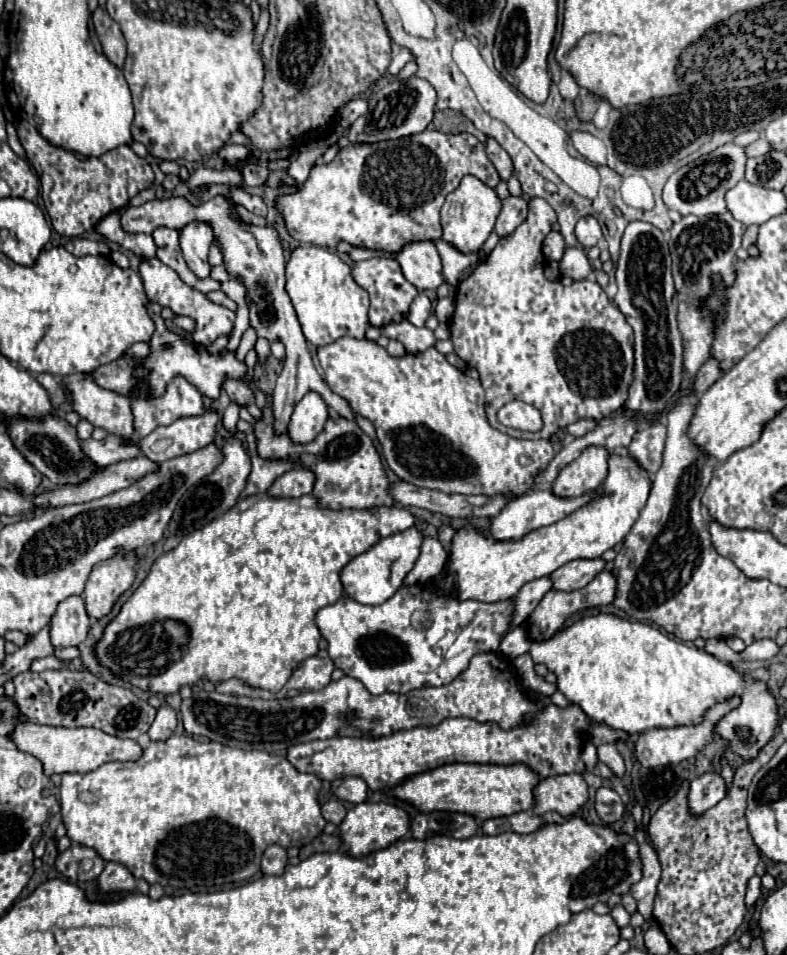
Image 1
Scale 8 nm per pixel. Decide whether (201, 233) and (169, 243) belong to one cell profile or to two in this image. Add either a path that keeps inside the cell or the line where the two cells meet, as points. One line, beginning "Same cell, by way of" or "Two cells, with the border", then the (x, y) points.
Two cells, with the border (179, 231), (180, 247), (189, 270), (198, 279), (206, 280), (210, 277)

